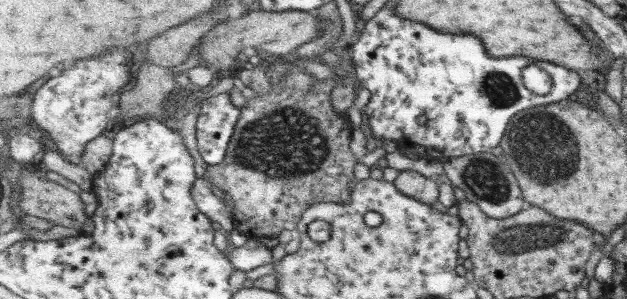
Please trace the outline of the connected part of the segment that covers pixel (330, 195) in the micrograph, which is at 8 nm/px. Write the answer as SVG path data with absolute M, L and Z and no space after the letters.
M304 69L304 73L290 77L290 79L283 80L286 85L282 89L282 93L260 94L254 98L248 98L248 103L244 107L240 107L242 111L242 119L239 121L239 125L236 130L236 139L232 141L232 151L228 153L226 161L222 165L209 164L205 178L209 180L209 183L215 187L218 186L220 189L227 191L227 193L233 198L235 203L235 221L237 229L245 234L247 237L272 237L272 235L278 235L282 233L284 229L295 234L299 229L299 223L302 221L303 214L312 208L314 205L322 204L325 202L332 202L344 205L350 205L352 201L352 189L350 189L350 183L357 182L356 179L356 168L358 163L362 162L363 159L354 153L352 142L353 142L353 131L355 127L348 117L341 115L338 108L332 105L332 97L330 96L331 91L334 91L336 87L336 81L327 79L326 77L316 77L310 70Z

